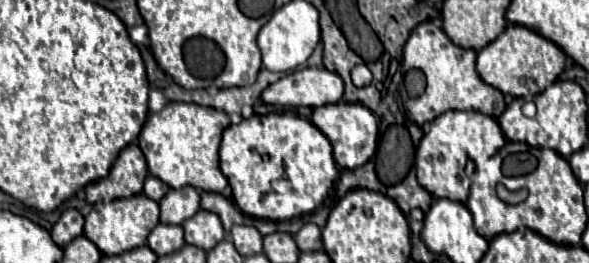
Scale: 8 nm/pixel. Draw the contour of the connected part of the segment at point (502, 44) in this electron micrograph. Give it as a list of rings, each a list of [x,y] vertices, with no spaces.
[[[510,23],[496,41],[488,43],[484,49],[478,51],[476,69],[488,85],[500,89],[502,93],[530,99],[532,95],[544,91],[552,81],[558,79],[564,69],[564,61],[566,55],[558,45],[524,25]]]

